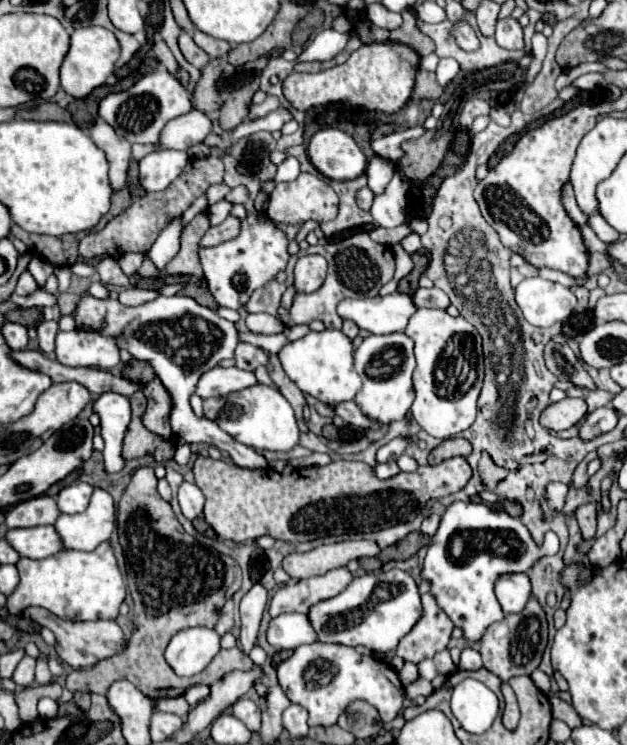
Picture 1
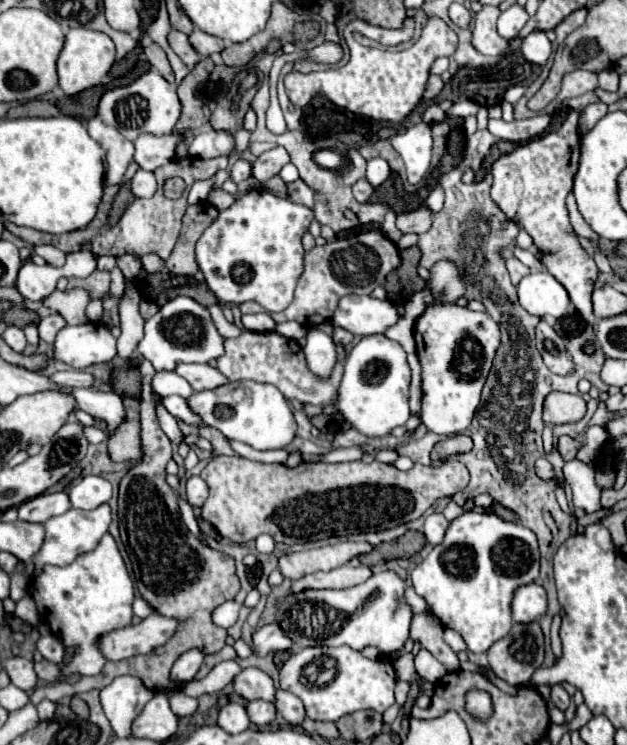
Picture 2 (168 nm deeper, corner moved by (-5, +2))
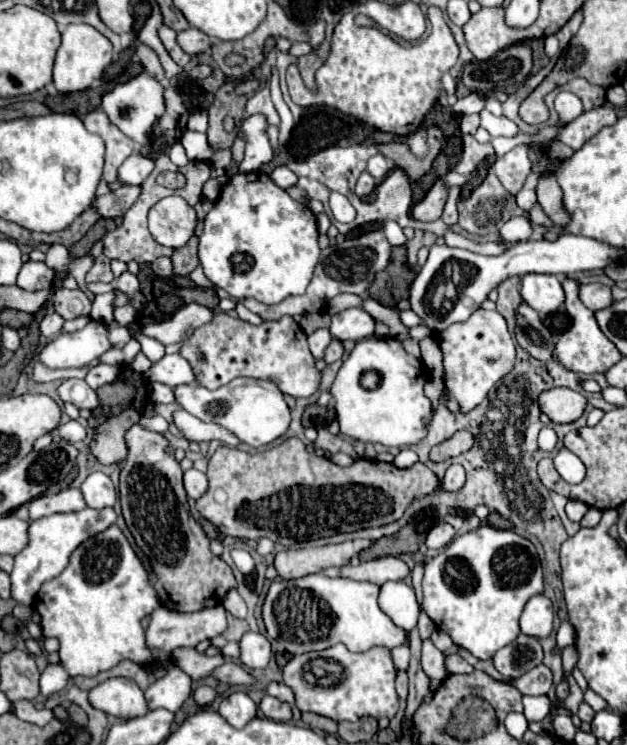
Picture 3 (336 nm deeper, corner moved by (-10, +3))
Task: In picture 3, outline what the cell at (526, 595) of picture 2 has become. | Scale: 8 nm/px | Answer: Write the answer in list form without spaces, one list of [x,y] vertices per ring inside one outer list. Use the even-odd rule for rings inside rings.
[[[535,595],[527,601],[521,615],[521,631],[543,639],[553,631],[553,603],[545,595]]]

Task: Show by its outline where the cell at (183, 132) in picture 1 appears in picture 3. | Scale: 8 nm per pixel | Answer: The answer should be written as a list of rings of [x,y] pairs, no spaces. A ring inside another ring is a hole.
[[[133,153],[119,167],[119,179],[125,185],[139,185],[149,177],[153,167],[155,167],[155,157],[153,155],[149,155],[149,153]]]

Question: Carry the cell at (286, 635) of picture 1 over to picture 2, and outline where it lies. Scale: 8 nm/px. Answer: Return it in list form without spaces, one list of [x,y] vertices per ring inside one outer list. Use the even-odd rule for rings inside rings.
[[[268,624],[258,628],[252,634],[252,650],[258,656],[266,656],[268,652],[278,652],[278,650],[290,650],[294,648],[292,640],[282,632],[278,624]]]

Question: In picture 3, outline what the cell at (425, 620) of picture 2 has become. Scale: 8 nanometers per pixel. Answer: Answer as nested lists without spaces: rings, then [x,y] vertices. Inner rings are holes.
[[[455,653],[445,657],[445,665],[447,665],[449,673],[471,673],[473,671],[473,667],[463,657],[459,657]]]

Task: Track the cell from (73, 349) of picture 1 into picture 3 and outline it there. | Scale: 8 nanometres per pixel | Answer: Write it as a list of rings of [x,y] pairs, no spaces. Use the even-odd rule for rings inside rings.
[[[89,321],[81,331],[61,333],[57,339],[49,341],[39,353],[39,359],[51,369],[71,369],[89,365],[109,349],[111,341],[107,325],[101,321]]]

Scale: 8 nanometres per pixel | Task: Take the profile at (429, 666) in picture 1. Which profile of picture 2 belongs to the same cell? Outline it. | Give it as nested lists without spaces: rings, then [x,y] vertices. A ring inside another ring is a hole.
[[[424,648],[416,654],[414,662],[416,662],[416,672],[418,672],[424,680],[428,680],[428,682],[432,682],[432,684],[438,682],[438,680],[446,674],[444,666],[442,666],[430,652],[426,652]]]

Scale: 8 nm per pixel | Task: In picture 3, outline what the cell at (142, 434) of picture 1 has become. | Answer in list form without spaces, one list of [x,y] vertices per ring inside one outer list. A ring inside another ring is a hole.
[[[125,409],[123,413],[109,417],[103,425],[99,425],[95,429],[95,435],[91,441],[91,451],[103,465],[125,461],[125,457],[127,457],[125,433],[129,431],[131,425],[139,423],[139,417],[141,417],[139,411]]]

